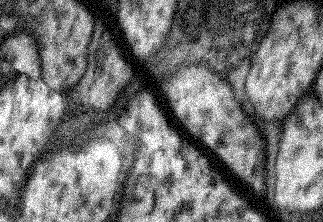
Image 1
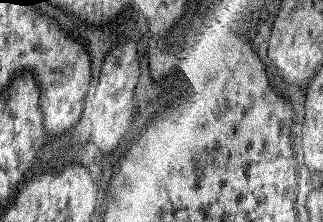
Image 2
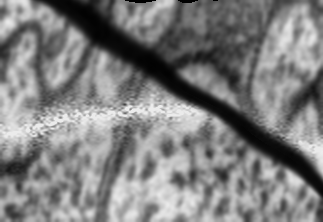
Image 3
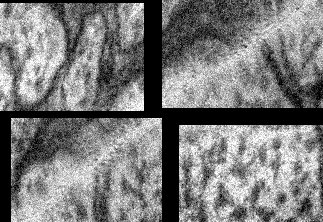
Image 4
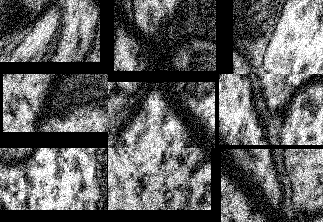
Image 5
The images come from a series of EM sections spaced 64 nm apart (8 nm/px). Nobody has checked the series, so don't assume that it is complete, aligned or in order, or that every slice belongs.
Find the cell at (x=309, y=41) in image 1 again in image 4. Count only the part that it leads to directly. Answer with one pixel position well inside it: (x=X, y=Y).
(x=321, y=15)

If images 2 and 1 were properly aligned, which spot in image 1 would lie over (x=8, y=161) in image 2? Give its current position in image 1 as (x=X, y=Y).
(x=26, y=136)

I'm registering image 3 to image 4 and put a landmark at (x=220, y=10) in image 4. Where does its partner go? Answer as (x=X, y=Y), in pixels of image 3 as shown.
(x=206, y=22)

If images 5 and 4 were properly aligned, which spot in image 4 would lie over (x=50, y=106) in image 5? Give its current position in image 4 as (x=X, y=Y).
(x=39, y=142)

